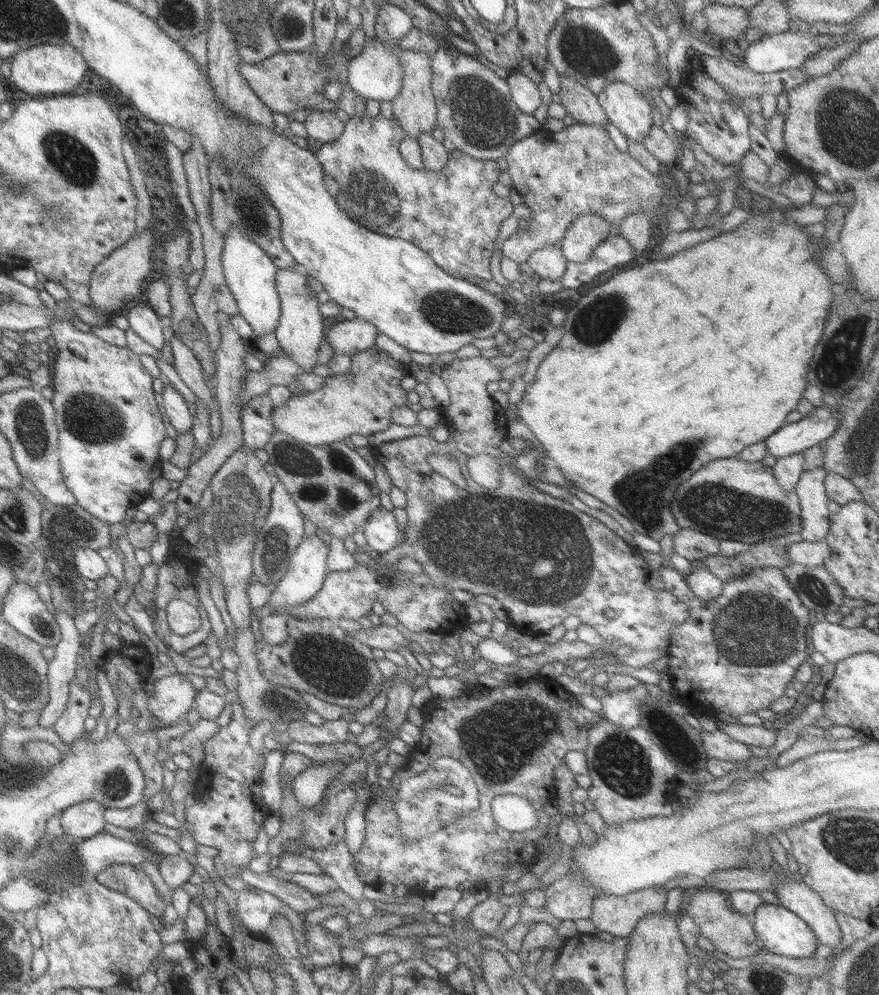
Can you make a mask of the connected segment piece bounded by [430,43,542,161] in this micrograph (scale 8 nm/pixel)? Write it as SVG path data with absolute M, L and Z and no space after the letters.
M447 43L430 54L431 90L437 104L437 128L456 150L478 160L504 157L518 140L542 129L533 115L524 114L510 98L509 85L494 67L483 65Z

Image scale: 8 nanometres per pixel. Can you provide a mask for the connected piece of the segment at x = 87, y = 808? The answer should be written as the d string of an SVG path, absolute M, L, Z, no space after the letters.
M86 800L66 808L59 815L64 835L73 841L82 841L103 833L106 808L94 800Z

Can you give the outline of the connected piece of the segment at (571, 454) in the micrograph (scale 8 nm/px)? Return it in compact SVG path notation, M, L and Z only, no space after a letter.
M749 213L748 218L744 220L740 225L735 227L733 231L723 232L722 236L716 236L710 238L710 240L701 241L691 248L686 248L679 253L670 254L665 257L651 258L649 263L644 263L641 266L634 266L630 270L620 271L614 274L608 282L604 282L601 286L596 286L592 290L583 290L580 300L576 302L574 308L570 308L566 313L566 321L564 322L564 336L562 340L554 350L552 350L542 362L536 372L536 376L533 382L527 384L523 398L516 404L518 407L518 415L520 415L521 422L532 431L532 434L536 437L536 440L542 445L542 450L545 456L551 458L556 462L557 467L561 470L564 478L568 484L579 488L586 494L592 494L594 498L598 498L600 502L612 506L614 510L618 510L620 514L623 514L632 522L635 528L635 532L654 538L654 540L660 541L666 534L671 537L680 531L680 526L676 524L670 512L670 502L676 497L676 489L682 481L688 480L692 474L696 473L696 470L702 468L706 463L716 459L732 459L738 453L742 452L744 447L756 444L756 442L763 442L765 438L777 432L787 422L787 415L792 411L796 411L799 400L803 397L802 392L808 384L807 374L808 368L814 355L814 348L818 345L822 334L824 333L824 327L827 322L827 317L831 312L831 305L835 296L835 285L827 278L827 274L824 273L823 268L818 265L818 257L816 254L820 254L820 250L824 250L826 246L824 239L818 239L814 241L802 225L796 223L790 215L784 215L784 221L782 224L778 224L778 221L770 221L768 213Z

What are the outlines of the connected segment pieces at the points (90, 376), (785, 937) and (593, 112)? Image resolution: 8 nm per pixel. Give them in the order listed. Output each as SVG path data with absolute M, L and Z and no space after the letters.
M55 321L51 326L51 338L56 341L56 350L58 356L54 362L54 376L51 378L51 384L54 391L54 396L51 399L53 408L55 409L55 424L58 430L58 454L64 484L67 489L74 495L76 505L82 507L92 516L98 517L100 521L110 524L122 522L126 516L128 508L134 508L143 500L150 497L150 488L156 478L161 476L162 460L158 456L160 443L167 437L166 426L161 418L158 403L154 398L153 381L154 377L143 368L139 356L131 352L127 347L118 347L104 342L97 338L93 333L84 333L75 328L70 321Z
M759 904L751 918L762 950L788 958L814 955L818 938L812 928L781 905Z
M560 76L559 95L562 98L562 106L567 114L572 116L573 122L585 125L609 124L596 93L579 84L575 78Z

